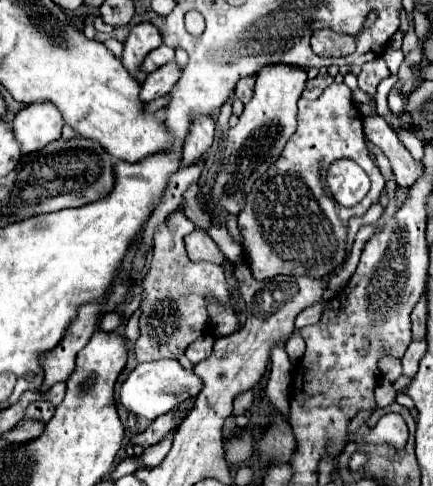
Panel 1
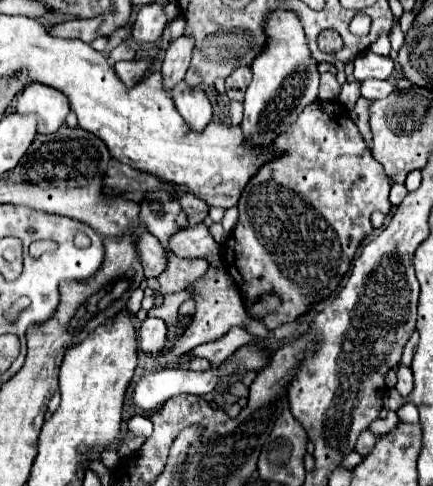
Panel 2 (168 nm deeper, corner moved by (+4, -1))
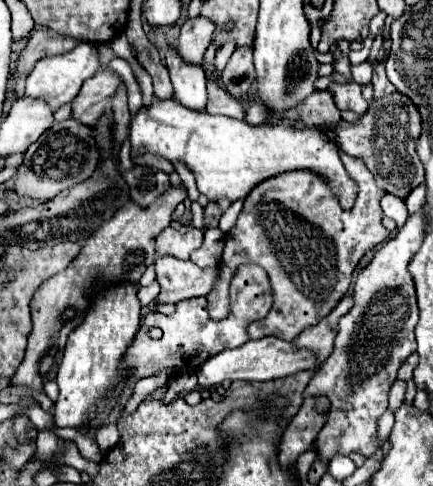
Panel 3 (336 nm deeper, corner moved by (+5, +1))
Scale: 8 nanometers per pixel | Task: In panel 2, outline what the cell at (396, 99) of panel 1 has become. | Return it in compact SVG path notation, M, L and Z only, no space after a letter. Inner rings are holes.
M365 79L361 81L361 95L365 99L383 99L391 95L395 87L389 81L377 81L377 79Z

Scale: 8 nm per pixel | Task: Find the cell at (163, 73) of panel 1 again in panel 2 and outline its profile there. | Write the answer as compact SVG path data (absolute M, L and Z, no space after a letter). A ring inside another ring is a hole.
M179 37L165 51L161 75L163 75L163 87L167 91L171 87L175 87L175 83L183 81L183 77L185 77L185 73L189 69L189 61L191 61L191 49L193 49L193 39Z

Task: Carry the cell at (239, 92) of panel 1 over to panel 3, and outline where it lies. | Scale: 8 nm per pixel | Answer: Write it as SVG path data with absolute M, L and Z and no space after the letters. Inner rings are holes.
M236 47L222 71L224 89L234 97L242 97L252 87L254 77L256 73L252 63L252 47Z

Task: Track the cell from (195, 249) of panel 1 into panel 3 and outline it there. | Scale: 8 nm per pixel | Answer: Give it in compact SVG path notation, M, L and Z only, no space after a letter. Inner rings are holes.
M168 227L156 237L156 255L172 255L176 259L190 259L190 253L202 245L204 231L190 227L186 233L180 233L174 227Z

